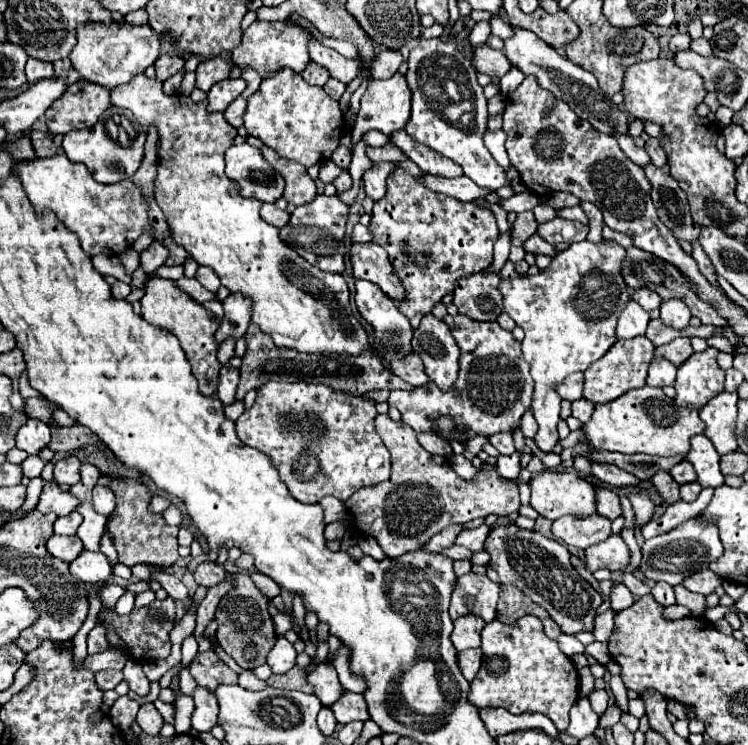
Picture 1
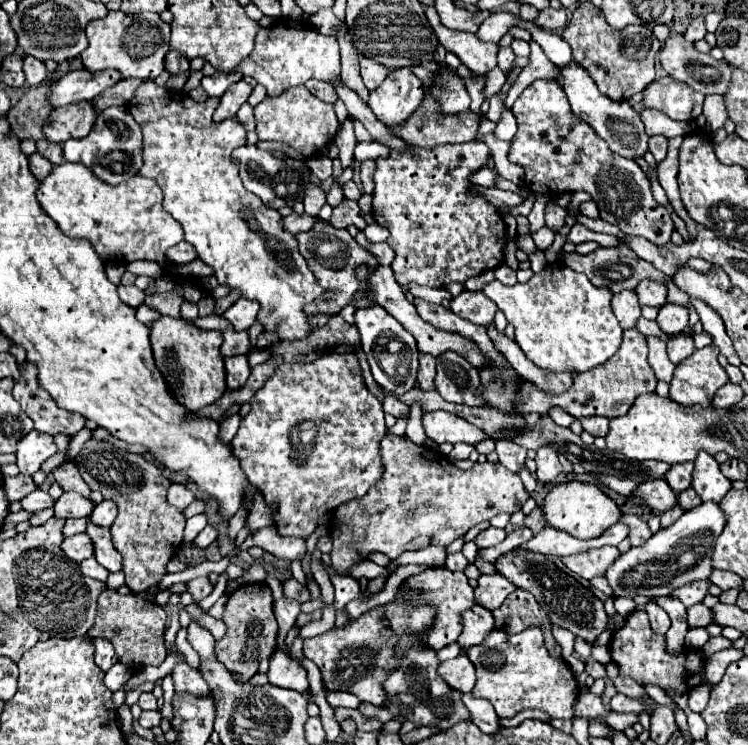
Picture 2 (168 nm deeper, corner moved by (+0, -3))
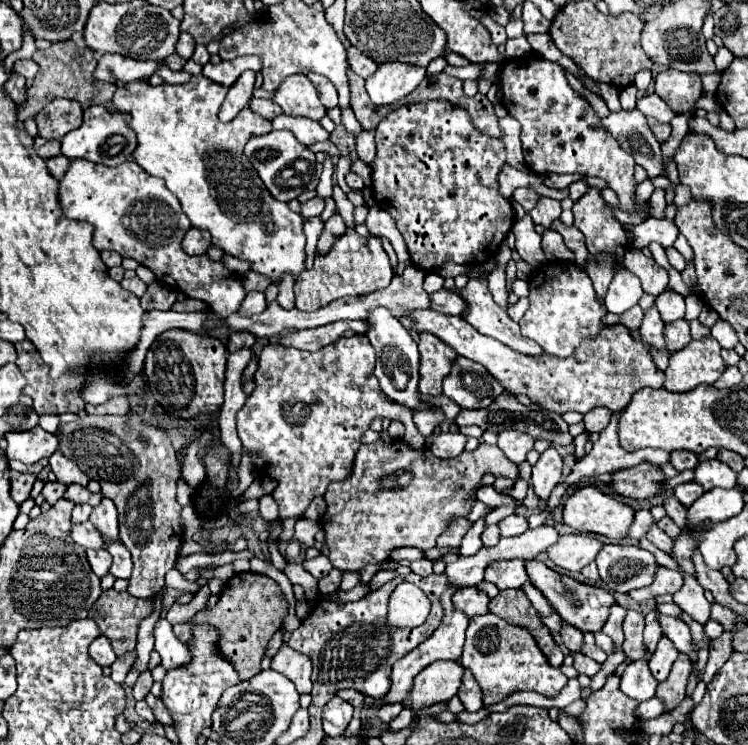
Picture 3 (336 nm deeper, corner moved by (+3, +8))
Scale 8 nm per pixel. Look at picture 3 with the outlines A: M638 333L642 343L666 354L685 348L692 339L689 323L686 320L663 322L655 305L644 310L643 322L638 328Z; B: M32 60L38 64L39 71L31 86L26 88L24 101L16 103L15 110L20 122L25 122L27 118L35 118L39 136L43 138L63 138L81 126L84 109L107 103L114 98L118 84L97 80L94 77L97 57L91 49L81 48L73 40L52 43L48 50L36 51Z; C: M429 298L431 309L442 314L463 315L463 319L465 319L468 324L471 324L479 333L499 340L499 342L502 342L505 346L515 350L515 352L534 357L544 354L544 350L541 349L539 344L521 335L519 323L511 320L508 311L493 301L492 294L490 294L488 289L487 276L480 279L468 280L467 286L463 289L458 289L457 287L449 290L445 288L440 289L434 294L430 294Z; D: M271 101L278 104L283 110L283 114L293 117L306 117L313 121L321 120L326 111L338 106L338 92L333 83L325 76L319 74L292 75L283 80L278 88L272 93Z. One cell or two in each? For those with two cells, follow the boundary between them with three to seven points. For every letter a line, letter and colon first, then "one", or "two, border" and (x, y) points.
A: two, border (665, 322), (663, 339), (668, 353)
B: two, border (84, 108), (74, 99), (59, 96), (48, 102), (34, 117)
C: two, border (452, 289), (466, 301), (466, 310), (461, 314)
D: two, border (309, 78), (317, 90), (320, 102), (327, 109)

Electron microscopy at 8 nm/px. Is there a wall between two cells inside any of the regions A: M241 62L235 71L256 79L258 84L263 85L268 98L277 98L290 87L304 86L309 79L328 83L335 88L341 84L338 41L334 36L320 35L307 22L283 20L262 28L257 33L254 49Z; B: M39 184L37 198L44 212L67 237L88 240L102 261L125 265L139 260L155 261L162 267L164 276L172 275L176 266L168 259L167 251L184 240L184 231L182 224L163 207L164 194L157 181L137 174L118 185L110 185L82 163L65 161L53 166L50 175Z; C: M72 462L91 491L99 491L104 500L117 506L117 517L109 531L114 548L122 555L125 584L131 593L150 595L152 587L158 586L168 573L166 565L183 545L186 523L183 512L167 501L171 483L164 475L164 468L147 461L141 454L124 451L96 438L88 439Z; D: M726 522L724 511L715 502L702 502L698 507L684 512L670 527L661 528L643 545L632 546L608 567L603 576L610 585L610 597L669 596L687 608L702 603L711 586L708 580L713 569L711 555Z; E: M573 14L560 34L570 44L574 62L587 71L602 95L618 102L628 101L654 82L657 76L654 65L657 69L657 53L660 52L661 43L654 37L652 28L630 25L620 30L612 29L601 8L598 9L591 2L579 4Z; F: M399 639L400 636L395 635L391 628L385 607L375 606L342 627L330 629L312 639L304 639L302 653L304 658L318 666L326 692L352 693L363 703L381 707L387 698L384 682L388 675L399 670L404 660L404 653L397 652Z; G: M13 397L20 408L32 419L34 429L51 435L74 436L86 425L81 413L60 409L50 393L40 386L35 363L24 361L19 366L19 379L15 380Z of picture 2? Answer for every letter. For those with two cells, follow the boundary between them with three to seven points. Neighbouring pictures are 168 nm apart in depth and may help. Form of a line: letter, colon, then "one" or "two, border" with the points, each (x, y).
A: one
B: one
C: one
D: two, border (707, 580), (686, 582), (675, 587), (669, 595)
E: one
F: one
G: one

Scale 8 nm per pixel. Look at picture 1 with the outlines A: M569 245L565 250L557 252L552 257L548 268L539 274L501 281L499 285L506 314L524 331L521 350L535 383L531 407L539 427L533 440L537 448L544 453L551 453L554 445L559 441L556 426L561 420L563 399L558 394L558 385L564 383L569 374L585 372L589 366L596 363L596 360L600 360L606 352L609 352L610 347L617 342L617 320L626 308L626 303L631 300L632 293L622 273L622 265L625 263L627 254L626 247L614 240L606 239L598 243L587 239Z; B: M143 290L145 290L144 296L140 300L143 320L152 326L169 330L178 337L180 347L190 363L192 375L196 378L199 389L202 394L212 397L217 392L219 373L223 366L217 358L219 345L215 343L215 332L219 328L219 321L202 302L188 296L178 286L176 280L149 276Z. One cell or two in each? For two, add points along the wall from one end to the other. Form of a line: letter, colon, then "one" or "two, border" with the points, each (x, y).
A: one
B: one

